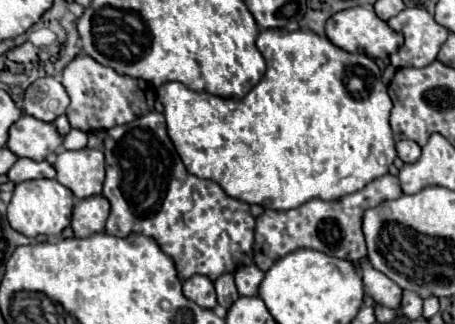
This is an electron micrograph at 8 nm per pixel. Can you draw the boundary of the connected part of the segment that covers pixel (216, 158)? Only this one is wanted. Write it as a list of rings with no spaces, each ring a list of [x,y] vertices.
[[[262,30],[260,36],[256,38],[256,46],[262,52],[264,60],[266,60],[266,74],[262,76],[262,80],[240,100],[236,98],[220,98],[220,96],[212,96],[208,92],[196,92],[190,90],[186,84],[182,82],[166,82],[158,88],[158,100],[164,106],[164,116],[166,116],[166,124],[168,124],[168,136],[174,142],[174,148],[178,152],[178,156],[182,158],[184,166],[188,168],[190,174],[198,176],[198,178],[210,178],[214,182],[218,182],[224,192],[236,200],[248,202],[248,204],[260,204],[264,208],[272,208],[272,210],[290,210],[290,208],[298,208],[304,202],[312,200],[312,198],[320,198],[320,200],[336,200],[344,194],[362,190],[366,186],[366,182],[372,182],[374,178],[380,178],[384,174],[388,174],[388,166],[394,162],[396,158],[396,150],[394,150],[394,140],[392,140],[392,130],[388,126],[388,116],[392,110],[392,100],[386,92],[386,86],[382,84],[380,78],[380,68],[376,66],[376,62],[366,56],[366,54],[350,54],[338,46],[334,46],[328,38],[318,36],[312,30]]]

